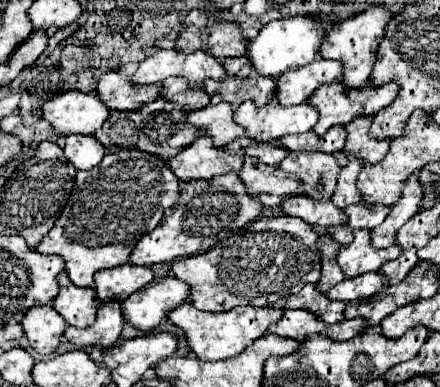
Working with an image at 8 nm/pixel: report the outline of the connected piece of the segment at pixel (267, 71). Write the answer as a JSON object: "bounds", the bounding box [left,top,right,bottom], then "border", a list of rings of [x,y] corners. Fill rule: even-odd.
{"bounds":[247,16,325,78],"border":[[[295,16],[295,18],[285,18],[285,20],[273,20],[267,26],[263,26],[257,34],[247,44],[247,58],[251,66],[261,74],[261,76],[271,76],[279,78],[287,70],[301,68],[313,60],[317,60],[317,52],[321,48],[321,40],[325,38],[325,28],[323,20],[319,16],[309,18],[309,16]]]}

